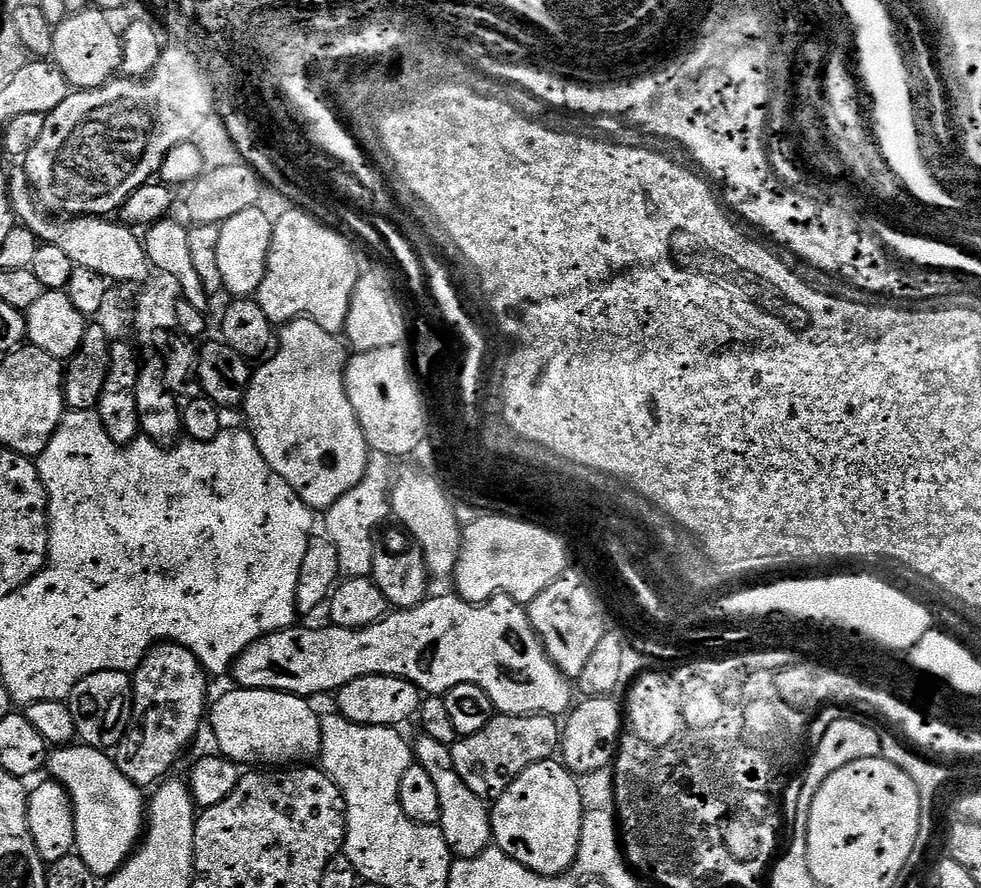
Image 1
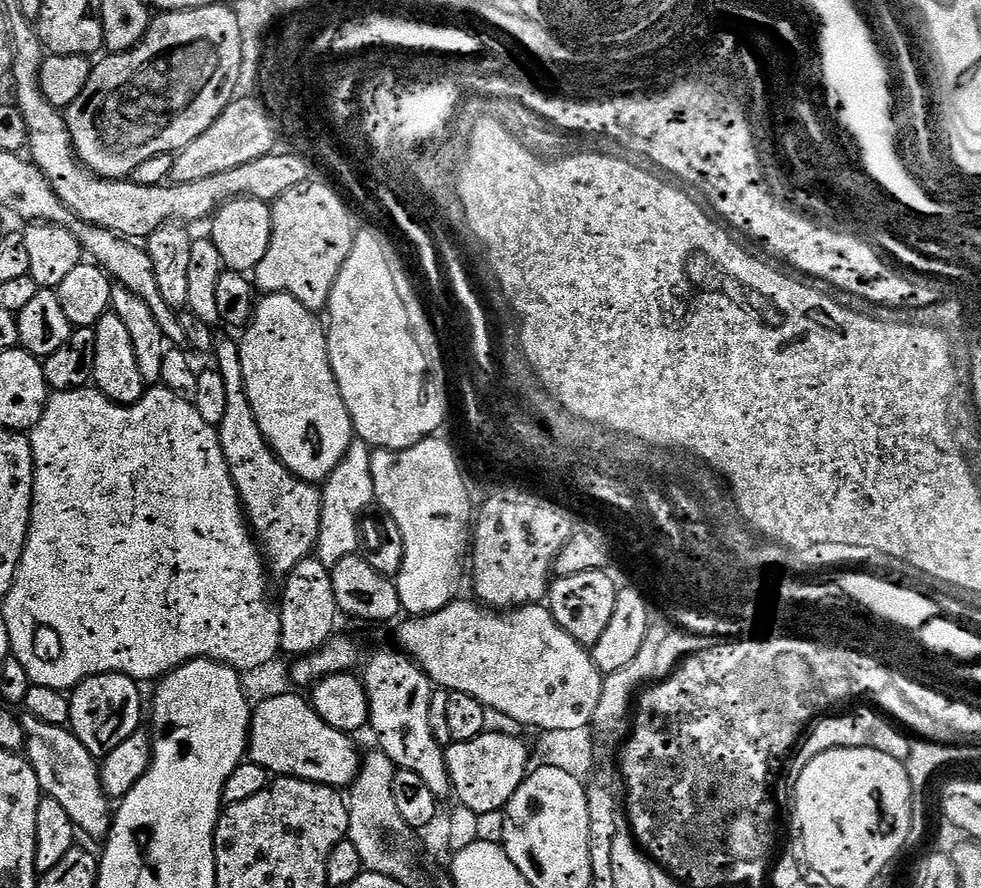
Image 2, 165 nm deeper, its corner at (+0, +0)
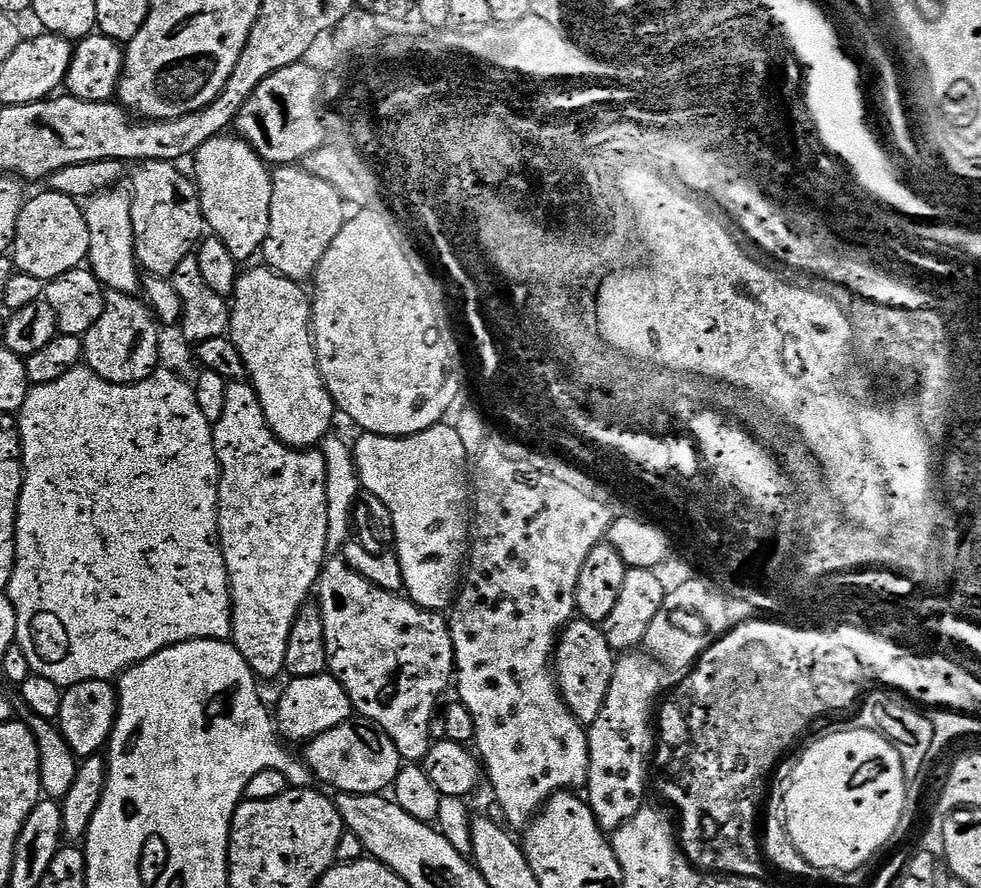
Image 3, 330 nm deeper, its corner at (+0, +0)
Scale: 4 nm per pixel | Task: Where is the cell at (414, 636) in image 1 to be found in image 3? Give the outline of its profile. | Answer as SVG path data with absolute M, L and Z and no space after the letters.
M574 618L560 633L554 653L554 675L561 698L580 724L592 724L602 711L606 694L610 690L610 682L614 678L617 659L617 653L613 652L610 644L606 642L601 625Z

